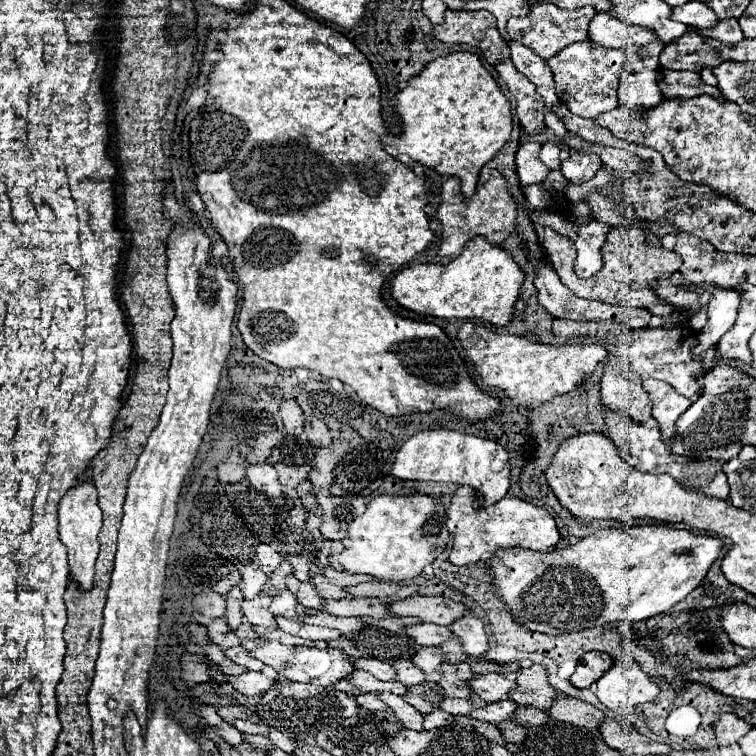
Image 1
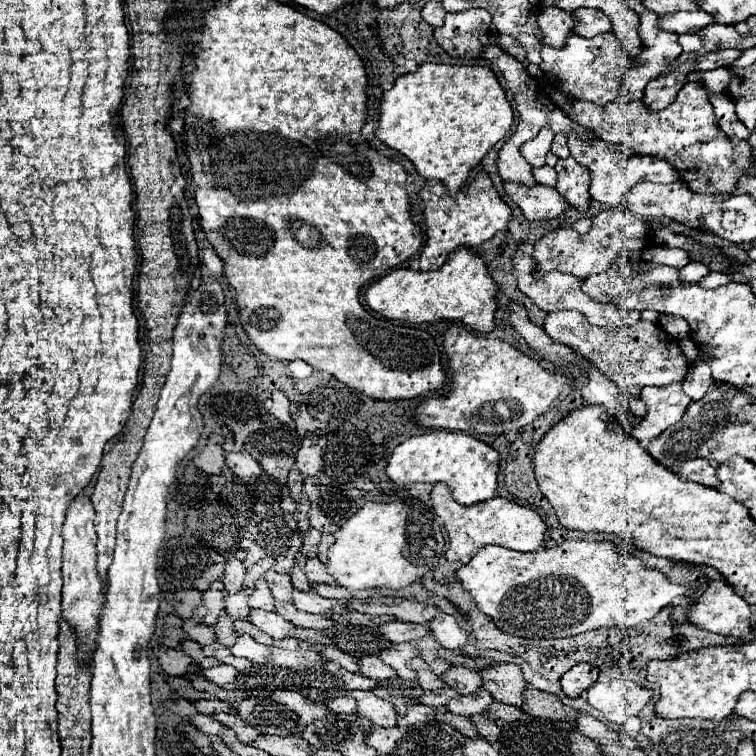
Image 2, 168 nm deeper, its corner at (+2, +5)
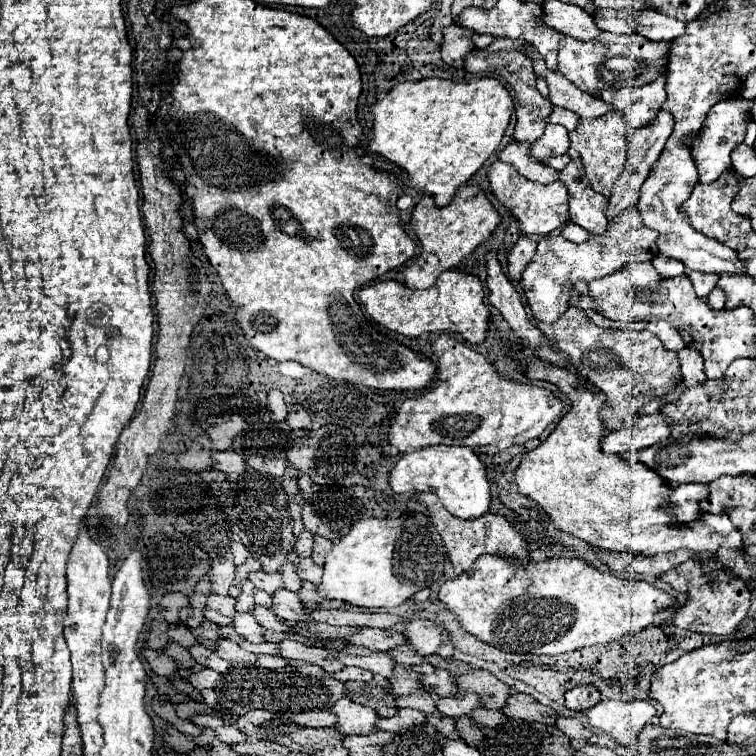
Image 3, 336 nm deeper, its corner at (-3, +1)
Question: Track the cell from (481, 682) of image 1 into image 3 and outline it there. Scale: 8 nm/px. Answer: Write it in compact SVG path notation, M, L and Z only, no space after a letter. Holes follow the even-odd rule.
M436 669L432 675L420 675L422 689L438 697L450 697L458 693L458 687L452 683L452 675L446 669Z

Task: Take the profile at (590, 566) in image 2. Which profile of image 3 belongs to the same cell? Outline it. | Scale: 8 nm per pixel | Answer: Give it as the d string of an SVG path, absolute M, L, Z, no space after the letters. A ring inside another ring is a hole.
M482 555L476 561L474 573L462 573L456 579L446 581L438 591L438 599L444 603L446 611L454 613L460 627L482 643L500 647L508 653L548 657L616 641L628 633L640 633L654 621L658 611L664 611L674 603L672 595L648 585L646 581L624 581L590 567L580 559L546 559L542 563L514 565L496 555Z

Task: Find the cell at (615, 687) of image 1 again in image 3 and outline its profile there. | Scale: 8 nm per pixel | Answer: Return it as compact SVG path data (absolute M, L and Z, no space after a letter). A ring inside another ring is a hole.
M602 701L584 713L590 727L606 733L618 745L632 747L642 727L656 715L650 701Z

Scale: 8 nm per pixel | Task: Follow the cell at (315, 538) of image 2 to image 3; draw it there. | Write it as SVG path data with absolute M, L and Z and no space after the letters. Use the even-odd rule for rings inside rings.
M302 531L302 533L296 537L294 551L296 551L300 557L310 557L310 555L312 555L312 533L310 533L310 531Z

